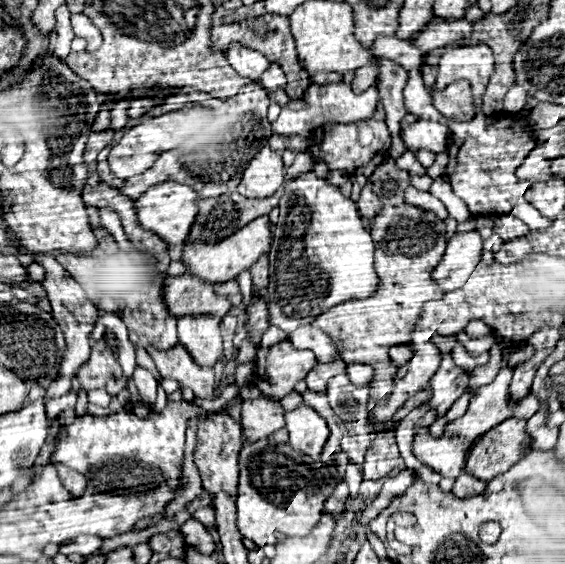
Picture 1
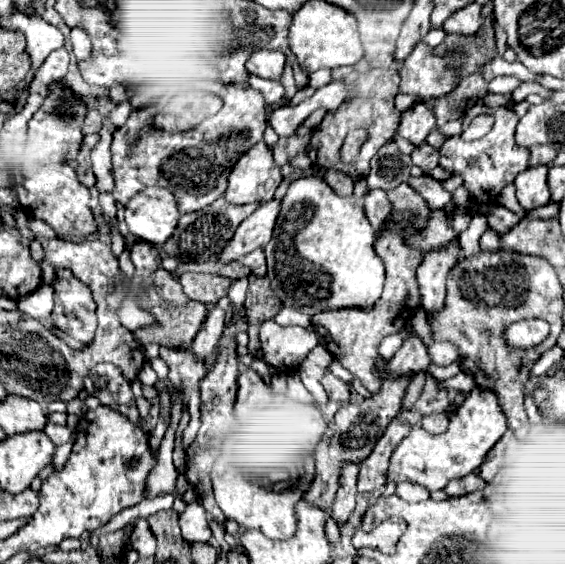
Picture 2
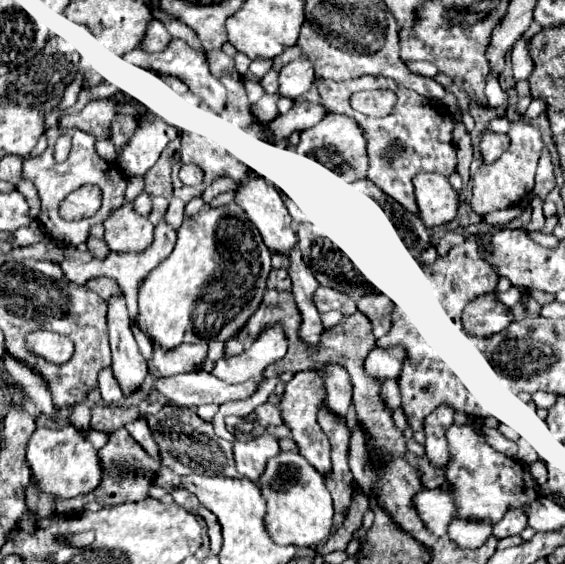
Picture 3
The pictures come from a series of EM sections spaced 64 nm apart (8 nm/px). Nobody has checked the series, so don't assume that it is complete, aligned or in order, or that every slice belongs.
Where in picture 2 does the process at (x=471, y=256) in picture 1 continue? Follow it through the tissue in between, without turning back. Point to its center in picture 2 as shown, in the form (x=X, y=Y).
(x=433, y=275)

